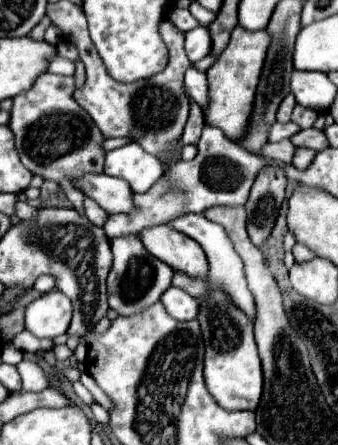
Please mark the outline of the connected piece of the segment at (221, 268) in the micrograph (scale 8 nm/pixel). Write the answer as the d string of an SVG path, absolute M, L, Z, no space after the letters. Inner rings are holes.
M185 214L185 216L179 216L179 218L171 220L171 226L201 244L201 248L205 250L207 260L209 260L209 278L211 278L211 282L217 284L217 286L221 286L231 296L231 300L235 302L235 306L239 306L249 318L255 318L255 304L253 304L253 296L251 296L251 292L247 288L247 280L245 280L245 274L243 274L243 262L235 254L233 244L229 240L227 232L219 224L207 220L203 214Z

